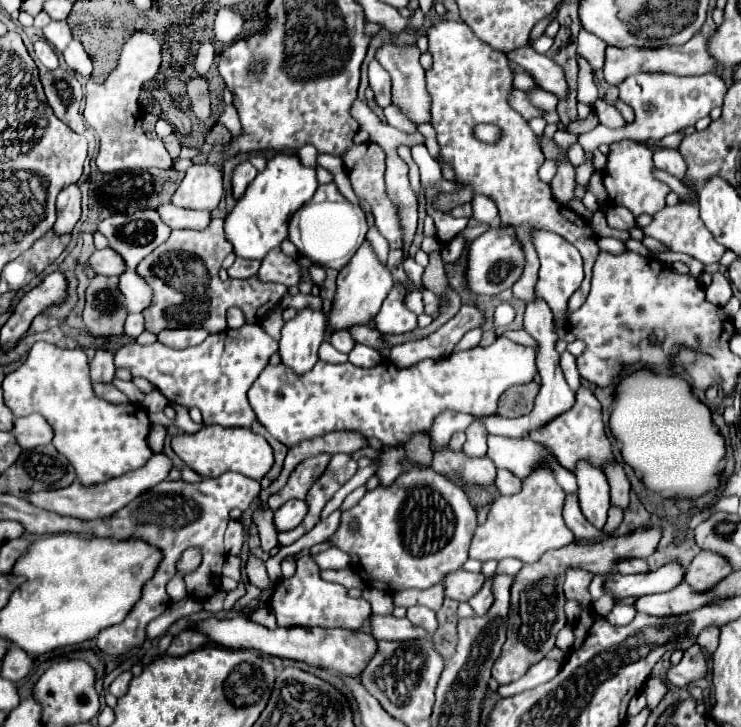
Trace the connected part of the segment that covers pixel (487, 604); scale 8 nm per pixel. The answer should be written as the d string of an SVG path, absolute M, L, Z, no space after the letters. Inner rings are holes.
M487 578L487 582L483 584L483 588L475 596L469 598L469 606L473 608L473 612L477 616L483 616L491 608L491 604L495 602L495 596L493 596L493 590L491 588L493 588L493 580Z

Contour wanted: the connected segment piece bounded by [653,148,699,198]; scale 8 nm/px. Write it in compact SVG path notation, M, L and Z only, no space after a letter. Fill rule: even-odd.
M661 148L661 150L657 150L657 152L653 154L653 162L655 162L655 166L657 166L659 170L665 170L665 172L669 172L671 176L675 176L675 178L689 190L689 196L693 196L693 198L699 196L697 184L693 184L693 182L687 180L687 164L685 164L685 160L681 158L681 154L679 154L677 150Z

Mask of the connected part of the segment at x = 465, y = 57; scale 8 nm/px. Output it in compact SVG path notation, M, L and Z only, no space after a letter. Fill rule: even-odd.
M441 18L427 32L427 38L429 54L433 56L433 68L427 70L425 80L427 94L433 98L429 112L437 132L441 158L455 170L455 184L469 186L475 196L483 194L495 202L501 222L513 228L515 238L519 240L525 254L523 274L511 288L513 296L523 302L533 300L535 296L533 286L537 280L539 258L531 244L529 232L533 228L541 228L567 238L581 252L584 279L568 301L569 310L579 309L590 291L591 268L599 256L597 238L589 222L555 202L549 184L543 184L537 178L537 168L543 164L543 154L527 122L507 104L509 90L513 88L513 72L509 68L507 56L503 52L495 52L489 44L481 44L481 40L475 38L475 34L463 22ZM477 122L491 122L503 128L501 142L487 146L475 140L471 128Z

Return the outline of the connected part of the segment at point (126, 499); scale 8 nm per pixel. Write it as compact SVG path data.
M153 454L153 458L143 468L127 472L127 474L117 476L117 478L111 478L103 484L85 486L81 482L75 482L75 484L71 484L67 488L61 488L61 490L31 492L27 496L27 500L37 508L43 508L43 510L49 510L49 512L55 512L55 514L61 514L61 516L73 516L73 518L79 518L79 520L107 518L113 512L117 512L119 508L127 506L135 496L139 496L139 492L145 492L147 488L153 488L155 484L163 482L167 478L169 470L171 470L171 460L165 454Z

